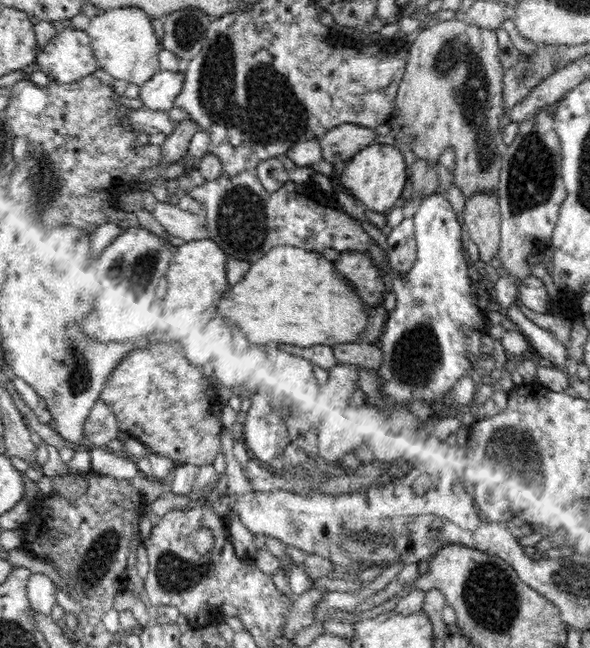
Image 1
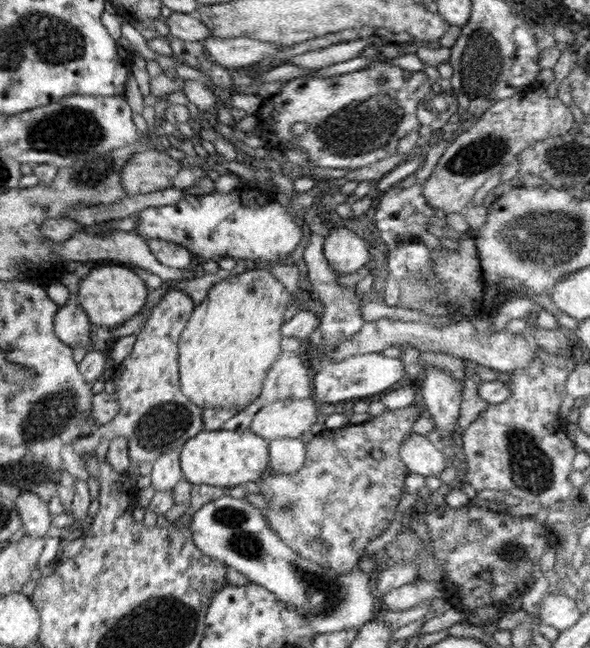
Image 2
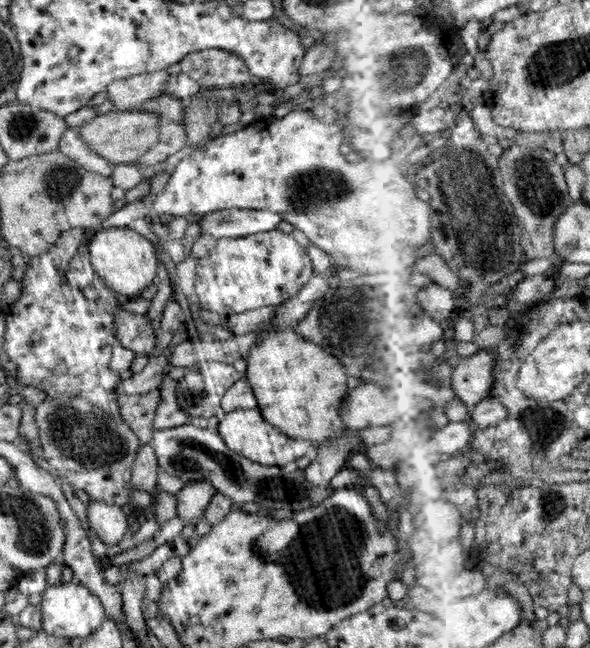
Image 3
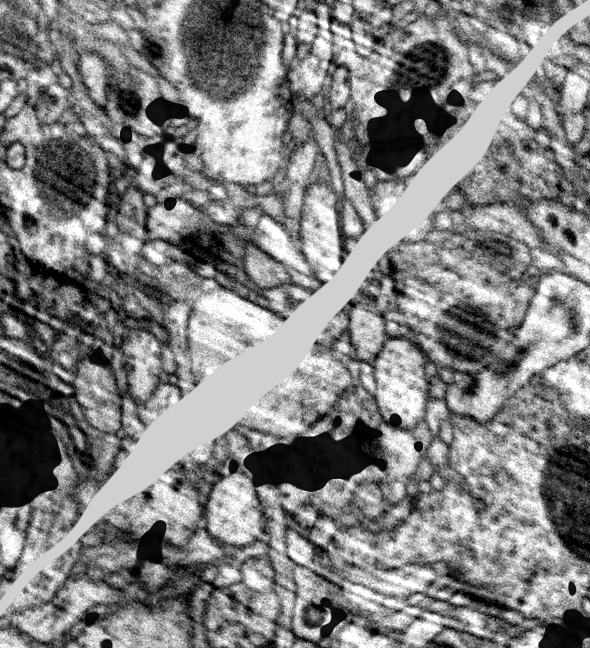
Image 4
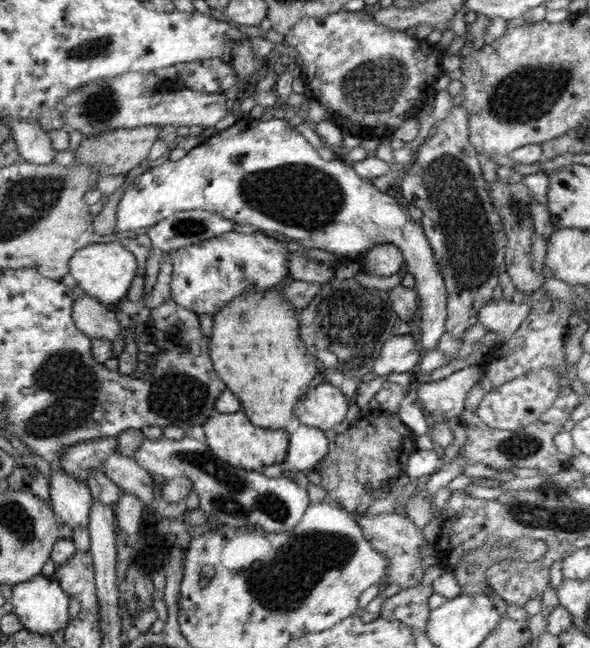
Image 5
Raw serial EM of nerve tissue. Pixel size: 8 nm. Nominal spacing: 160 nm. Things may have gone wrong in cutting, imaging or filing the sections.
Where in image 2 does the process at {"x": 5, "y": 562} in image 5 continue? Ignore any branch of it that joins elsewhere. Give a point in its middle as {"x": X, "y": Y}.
{"x": 7, "y": 572}

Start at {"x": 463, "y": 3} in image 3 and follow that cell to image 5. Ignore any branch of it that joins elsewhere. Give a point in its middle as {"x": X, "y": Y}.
{"x": 510, "y": 2}

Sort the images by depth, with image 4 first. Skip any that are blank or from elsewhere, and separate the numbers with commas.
4, 2, 1, 5, 3

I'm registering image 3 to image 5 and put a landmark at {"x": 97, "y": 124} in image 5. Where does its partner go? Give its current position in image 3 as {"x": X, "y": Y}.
{"x": 124, "y": 110}

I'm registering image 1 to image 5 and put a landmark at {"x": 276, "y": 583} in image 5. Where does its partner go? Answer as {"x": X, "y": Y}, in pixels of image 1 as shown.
{"x": 56, "y": 302}

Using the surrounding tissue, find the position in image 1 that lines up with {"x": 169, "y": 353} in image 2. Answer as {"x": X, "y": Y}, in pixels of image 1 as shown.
{"x": 315, "y": 238}

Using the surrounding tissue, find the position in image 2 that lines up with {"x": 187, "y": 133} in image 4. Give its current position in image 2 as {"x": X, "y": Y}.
{"x": 429, "y": 224}

